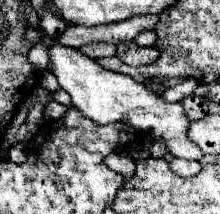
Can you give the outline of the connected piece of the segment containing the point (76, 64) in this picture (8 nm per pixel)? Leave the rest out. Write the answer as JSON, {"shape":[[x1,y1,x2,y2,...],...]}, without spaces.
{"shape":[[28,25,24,39,30,45,44,45,48,49,50,67,52,67,52,73,58,77,58,85,70,93,72,105,80,109,86,117,96,121,98,125,124,121,138,131,152,131,152,137,164,139,168,145,168,151,174,157,196,159,196,161,204,157,204,153,186,137,190,119,184,115,184,107,180,103,168,103,162,97,154,95,150,89,146,89,142,83,136,83,132,77,100,67,94,59,86,57,82,51,62,45,58,43,58,39,50,39,50,35,46,35,40,27]]}

